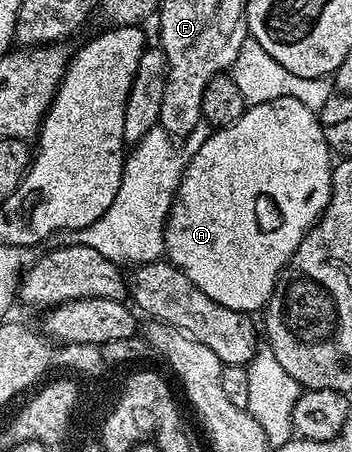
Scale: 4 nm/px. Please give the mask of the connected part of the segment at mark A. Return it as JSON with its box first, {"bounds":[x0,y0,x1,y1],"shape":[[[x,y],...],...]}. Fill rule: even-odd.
{"bounds":[164,98,334,314],"shape":[[[274,98],[265,104],[254,104],[245,107],[242,118],[238,118],[230,126],[217,128],[200,144],[200,149],[193,154],[192,160],[187,161],[184,169],[184,176],[180,180],[180,185],[176,191],[176,201],[172,203],[172,209],[166,222],[164,231],[164,256],[168,263],[173,264],[206,298],[214,298],[222,306],[230,306],[230,310],[256,314],[267,304],[272,292],[276,289],[276,281],[281,272],[283,272],[288,259],[295,254],[302,238],[314,227],[316,221],[326,210],[330,202],[332,193],[332,169],[334,167],[334,153],[326,142],[326,134],[322,134],[320,117],[313,109],[302,106],[298,98]]]}

